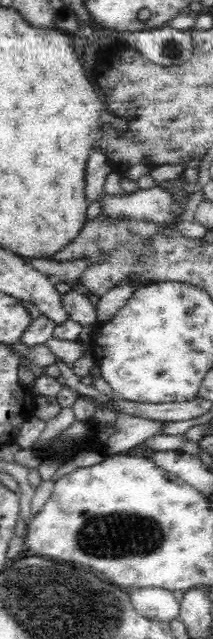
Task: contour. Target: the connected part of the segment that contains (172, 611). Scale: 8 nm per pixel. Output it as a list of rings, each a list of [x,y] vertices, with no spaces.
[[[158,587],[138,588],[130,592],[130,598],[140,616],[167,623],[179,619],[181,606],[172,590]]]

